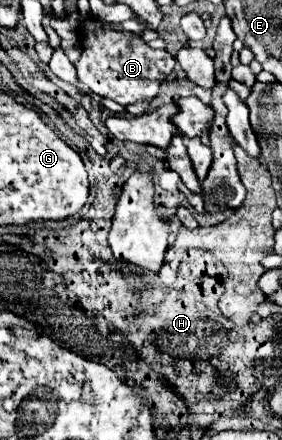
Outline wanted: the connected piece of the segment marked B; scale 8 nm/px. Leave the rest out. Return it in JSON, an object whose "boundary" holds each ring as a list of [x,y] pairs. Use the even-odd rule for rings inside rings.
{"boundary":[[[94,17],[82,21],[80,43],[82,55],[76,63],[78,79],[96,95],[108,97],[124,107],[152,99],[158,93],[160,83],[174,73],[176,61],[168,51],[154,51],[138,35],[118,33],[112,29],[110,23],[100,23]]]}

